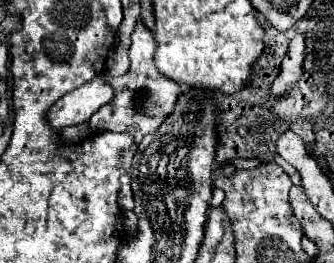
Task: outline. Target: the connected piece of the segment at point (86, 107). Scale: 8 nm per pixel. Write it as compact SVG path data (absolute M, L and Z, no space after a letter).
M93 77L89 83L61 97L47 111L47 121L55 131L69 125L85 123L101 105L111 101L111 97L113 89L101 77Z

